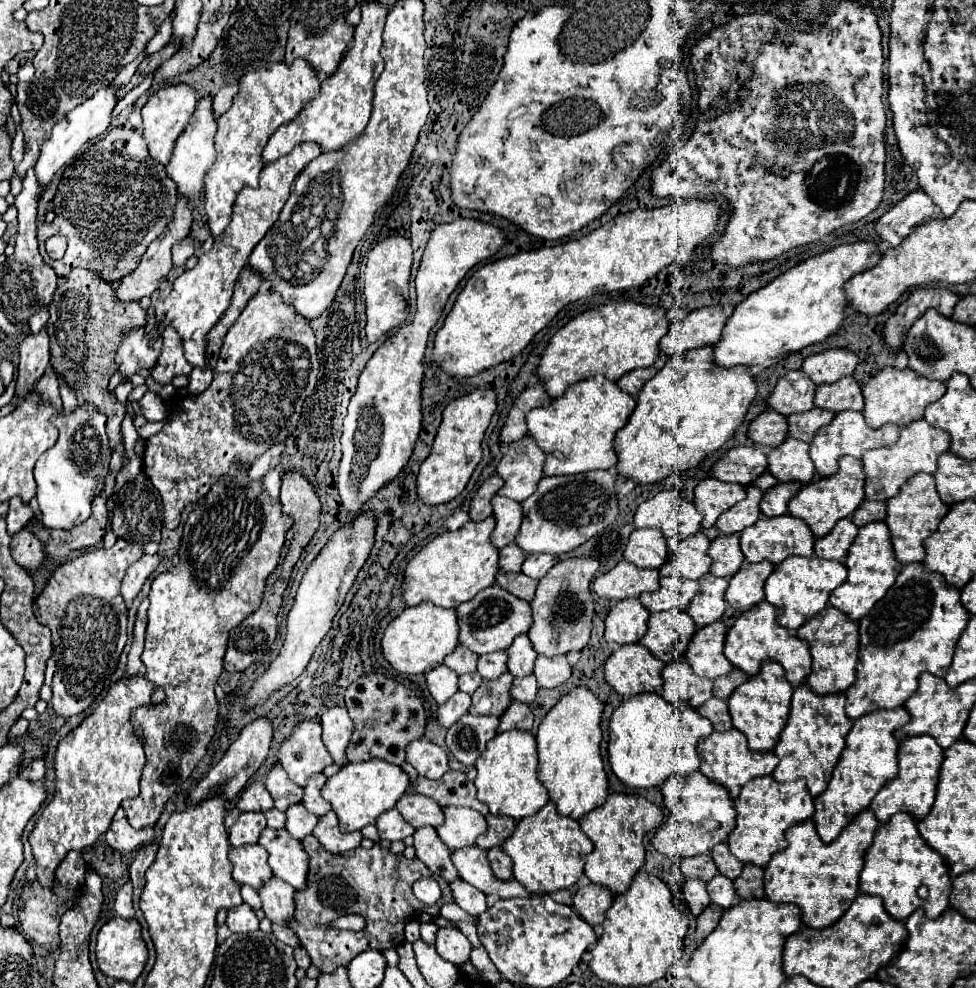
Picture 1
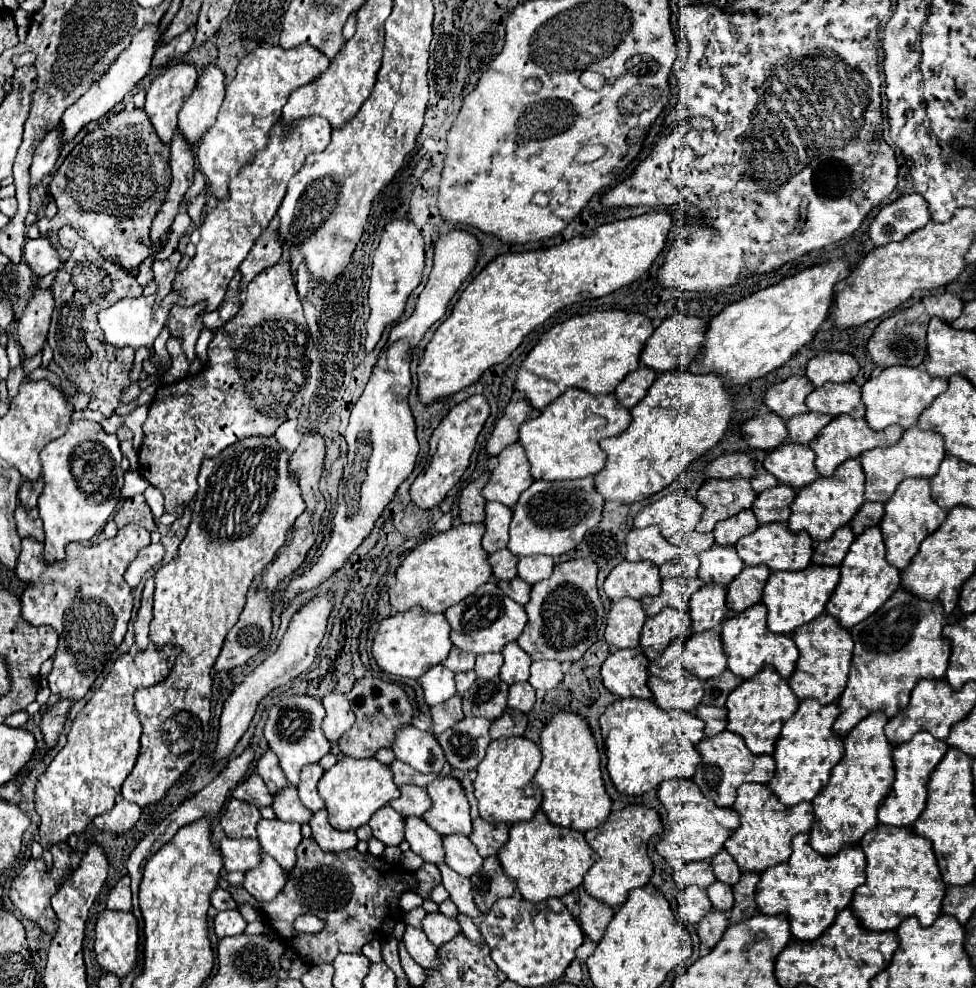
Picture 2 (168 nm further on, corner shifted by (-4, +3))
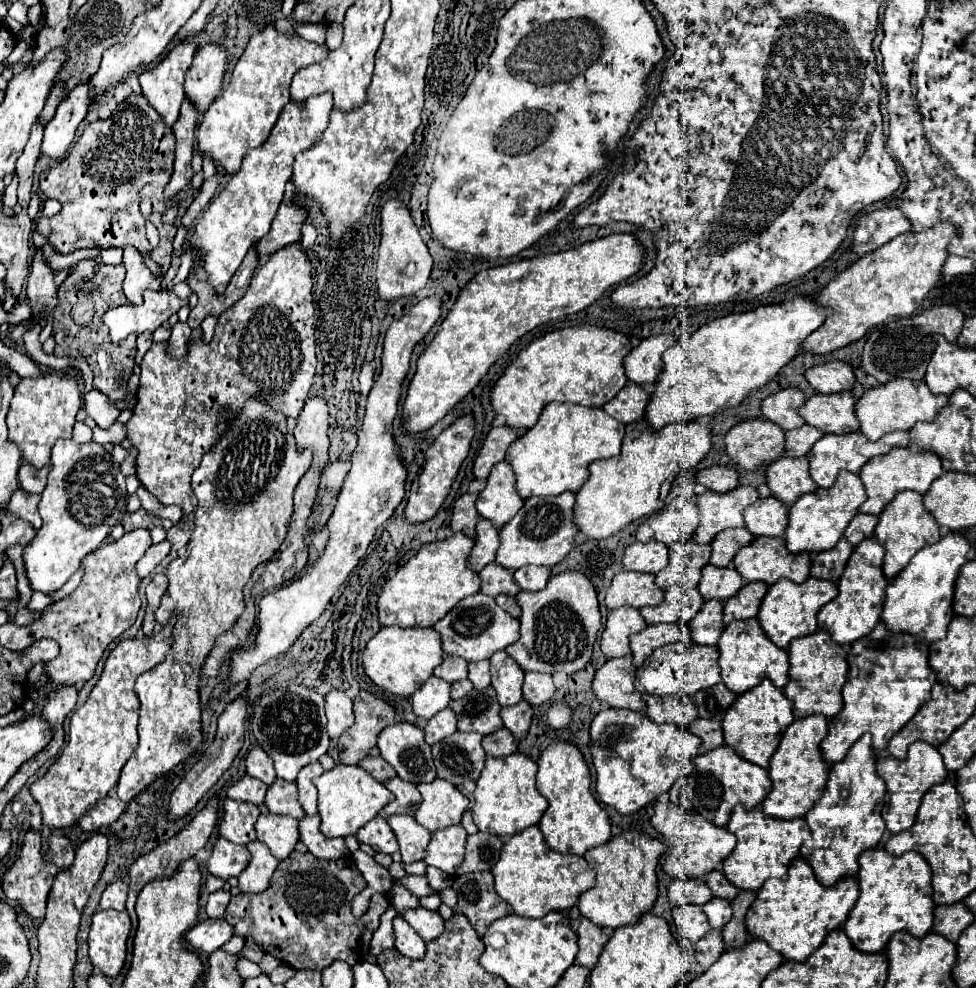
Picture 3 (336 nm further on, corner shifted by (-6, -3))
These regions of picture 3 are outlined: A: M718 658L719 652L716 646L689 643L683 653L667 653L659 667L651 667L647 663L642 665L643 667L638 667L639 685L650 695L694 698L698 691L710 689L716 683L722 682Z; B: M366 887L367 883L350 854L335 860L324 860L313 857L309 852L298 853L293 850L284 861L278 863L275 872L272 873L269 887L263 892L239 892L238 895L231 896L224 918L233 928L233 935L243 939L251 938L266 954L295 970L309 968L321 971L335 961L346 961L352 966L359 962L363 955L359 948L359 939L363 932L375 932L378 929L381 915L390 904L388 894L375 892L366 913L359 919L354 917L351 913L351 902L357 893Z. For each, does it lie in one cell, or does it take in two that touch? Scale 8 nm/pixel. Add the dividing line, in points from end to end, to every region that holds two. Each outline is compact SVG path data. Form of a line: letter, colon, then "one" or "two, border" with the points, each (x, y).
A: one
B: one

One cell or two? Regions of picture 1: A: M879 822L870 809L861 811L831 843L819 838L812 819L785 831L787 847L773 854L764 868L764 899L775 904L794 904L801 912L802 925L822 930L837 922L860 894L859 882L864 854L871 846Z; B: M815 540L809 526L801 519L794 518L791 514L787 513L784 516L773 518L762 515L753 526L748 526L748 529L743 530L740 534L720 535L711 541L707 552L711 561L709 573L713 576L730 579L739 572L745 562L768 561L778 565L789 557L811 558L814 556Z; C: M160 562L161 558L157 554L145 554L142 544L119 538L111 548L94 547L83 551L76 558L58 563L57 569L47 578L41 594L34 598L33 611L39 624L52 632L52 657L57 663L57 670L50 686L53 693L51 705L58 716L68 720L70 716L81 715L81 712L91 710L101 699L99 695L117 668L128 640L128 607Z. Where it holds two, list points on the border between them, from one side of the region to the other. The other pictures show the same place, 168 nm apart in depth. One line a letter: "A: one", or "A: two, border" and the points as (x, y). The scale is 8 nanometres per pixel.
A: one
B: two, border (739, 534), (739, 549), (745, 561)
C: two, border (143, 552), (126, 568), (120, 581), (119, 591), (127, 607)

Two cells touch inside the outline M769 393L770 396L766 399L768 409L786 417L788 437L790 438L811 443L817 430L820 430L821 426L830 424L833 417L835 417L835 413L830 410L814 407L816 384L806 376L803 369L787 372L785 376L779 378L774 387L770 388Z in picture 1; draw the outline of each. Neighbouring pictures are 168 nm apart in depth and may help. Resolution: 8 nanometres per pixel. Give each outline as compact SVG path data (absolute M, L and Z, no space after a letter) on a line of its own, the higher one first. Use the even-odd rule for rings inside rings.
M797 369L779 378L769 393L766 399L768 409L788 417L814 408L816 384L806 376L803 369Z
M814 407L804 413L786 417L788 423L788 437L811 443L817 430L821 426L830 424L835 413L830 410Z

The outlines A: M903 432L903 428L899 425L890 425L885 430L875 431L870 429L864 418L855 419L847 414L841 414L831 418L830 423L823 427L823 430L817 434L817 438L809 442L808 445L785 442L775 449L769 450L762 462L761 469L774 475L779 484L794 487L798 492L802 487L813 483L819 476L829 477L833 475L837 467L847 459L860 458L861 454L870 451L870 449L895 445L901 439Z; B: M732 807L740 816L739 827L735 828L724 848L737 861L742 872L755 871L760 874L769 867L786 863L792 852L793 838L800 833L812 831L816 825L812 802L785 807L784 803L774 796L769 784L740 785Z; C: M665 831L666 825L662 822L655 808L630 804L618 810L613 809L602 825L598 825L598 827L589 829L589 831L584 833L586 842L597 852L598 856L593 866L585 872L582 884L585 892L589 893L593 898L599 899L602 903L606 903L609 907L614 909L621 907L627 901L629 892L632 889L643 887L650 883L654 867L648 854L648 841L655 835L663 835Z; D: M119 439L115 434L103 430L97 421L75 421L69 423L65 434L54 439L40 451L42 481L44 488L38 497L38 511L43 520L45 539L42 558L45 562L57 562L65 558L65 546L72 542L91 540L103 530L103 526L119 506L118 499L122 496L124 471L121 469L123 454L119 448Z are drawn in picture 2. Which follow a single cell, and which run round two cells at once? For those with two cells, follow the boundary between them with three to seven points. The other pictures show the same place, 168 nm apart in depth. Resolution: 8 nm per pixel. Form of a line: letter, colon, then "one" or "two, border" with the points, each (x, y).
A: two, border (808, 444), (814, 452), (813, 464), (820, 475)
B: one
C: one
D: one

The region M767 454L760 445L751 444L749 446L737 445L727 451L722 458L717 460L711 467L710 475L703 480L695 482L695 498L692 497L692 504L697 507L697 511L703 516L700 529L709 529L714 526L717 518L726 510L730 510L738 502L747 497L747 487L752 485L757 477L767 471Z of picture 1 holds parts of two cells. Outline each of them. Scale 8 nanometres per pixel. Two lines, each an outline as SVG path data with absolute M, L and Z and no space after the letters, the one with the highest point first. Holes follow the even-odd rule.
M737 445L727 451L711 467L710 476L722 482L749 487L767 471L767 454L760 445Z
M710 475L695 482L695 498L692 504L703 516L700 529L709 529L714 526L717 518L726 510L730 510L738 502L747 497L747 487L732 482L722 482Z

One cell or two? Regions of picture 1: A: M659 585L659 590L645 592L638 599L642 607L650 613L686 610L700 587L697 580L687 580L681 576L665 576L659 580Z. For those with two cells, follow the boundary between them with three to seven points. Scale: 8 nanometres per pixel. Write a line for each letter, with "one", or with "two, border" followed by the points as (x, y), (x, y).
A: one

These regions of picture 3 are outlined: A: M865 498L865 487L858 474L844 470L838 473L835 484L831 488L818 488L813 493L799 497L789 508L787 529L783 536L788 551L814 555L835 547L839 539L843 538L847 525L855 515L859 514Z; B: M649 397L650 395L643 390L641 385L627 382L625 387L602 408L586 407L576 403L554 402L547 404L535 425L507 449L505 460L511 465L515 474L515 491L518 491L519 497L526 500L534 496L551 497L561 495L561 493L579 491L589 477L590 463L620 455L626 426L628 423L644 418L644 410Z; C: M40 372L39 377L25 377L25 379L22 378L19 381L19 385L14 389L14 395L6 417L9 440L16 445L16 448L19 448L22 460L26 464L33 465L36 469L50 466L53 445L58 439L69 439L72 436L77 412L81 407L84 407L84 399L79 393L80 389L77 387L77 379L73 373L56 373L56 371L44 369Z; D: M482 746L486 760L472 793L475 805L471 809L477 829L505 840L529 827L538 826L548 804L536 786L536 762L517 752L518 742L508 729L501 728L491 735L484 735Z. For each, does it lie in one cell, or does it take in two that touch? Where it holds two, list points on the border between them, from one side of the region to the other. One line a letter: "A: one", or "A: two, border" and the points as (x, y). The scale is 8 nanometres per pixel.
A: one
B: two, border (602, 407), (610, 416), (625, 426)
C: one
D: two, border (516, 752), (504, 756), (486, 756)

